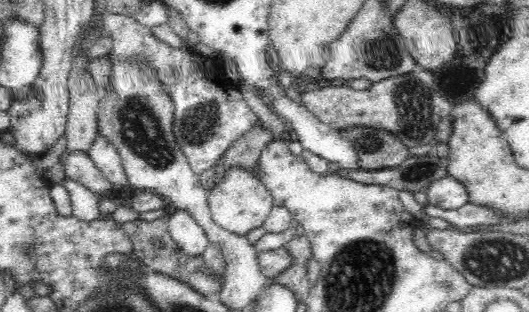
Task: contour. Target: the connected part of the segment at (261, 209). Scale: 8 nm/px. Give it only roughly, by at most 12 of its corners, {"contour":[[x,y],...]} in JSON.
{"contour":[[231,167],[209,189],[211,218],[245,236],[276,205],[256,169]]}

